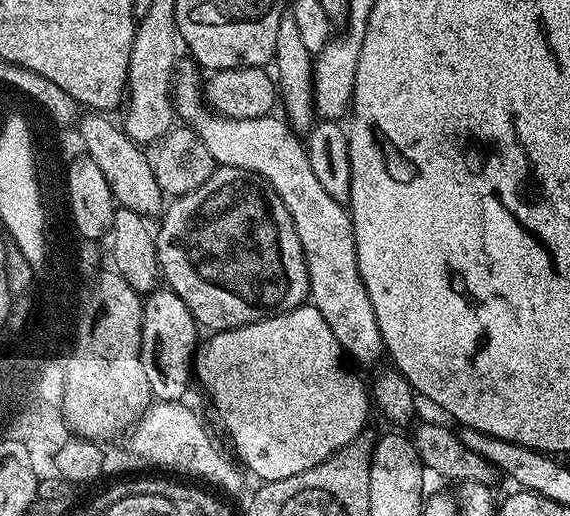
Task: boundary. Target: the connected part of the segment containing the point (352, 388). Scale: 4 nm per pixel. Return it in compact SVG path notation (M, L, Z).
M303 304L235 330L216 330L209 337L196 350L197 381L202 381L207 396L214 401L214 410L234 445L233 457L242 461L258 480L272 482L304 473L363 433L367 387L362 387L361 380L346 370L342 345L313 304Z

